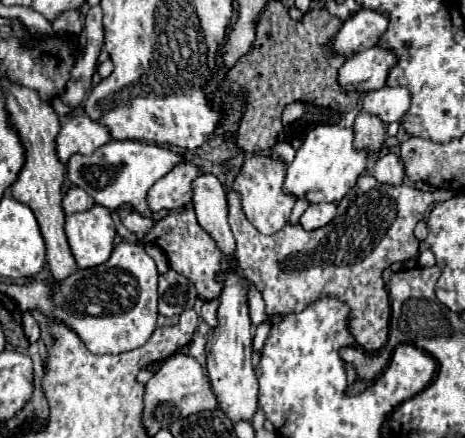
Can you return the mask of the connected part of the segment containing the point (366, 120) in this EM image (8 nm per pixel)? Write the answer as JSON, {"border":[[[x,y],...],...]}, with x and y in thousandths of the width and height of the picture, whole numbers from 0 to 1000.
{"border":[[[772,256],[763,269],[763,338],[785,338],[789,347],[815,342],[828,324],[832,292],[815,265],[798,265],[789,256]]]}

